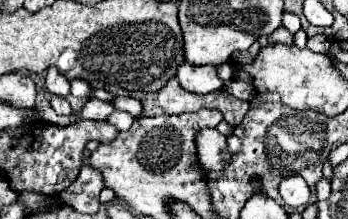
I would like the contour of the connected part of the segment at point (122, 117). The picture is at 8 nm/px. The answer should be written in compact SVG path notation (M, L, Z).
M115 110L107 119L107 121L115 126L119 131L126 131L134 122L131 114L125 111Z

